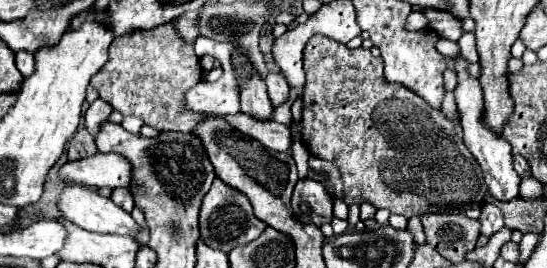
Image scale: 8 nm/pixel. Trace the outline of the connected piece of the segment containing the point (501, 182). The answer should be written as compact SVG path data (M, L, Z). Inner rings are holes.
M461 53L455 55L455 65L453 65L455 73L457 73L457 87L455 87L455 101L457 101L457 109L461 113L461 125L463 125L463 141L467 145L467 149L471 151L471 155L479 161L483 175L485 175L485 183L489 187L489 193L499 199L499 201L511 201L517 197L519 193L519 183L521 177L515 173L513 165L511 165L511 145L507 145L507 141L497 135L495 131L491 131L485 123L483 123L483 115L485 115L485 103L483 103L483 89L479 79L471 77L467 73L469 63L461 57Z

